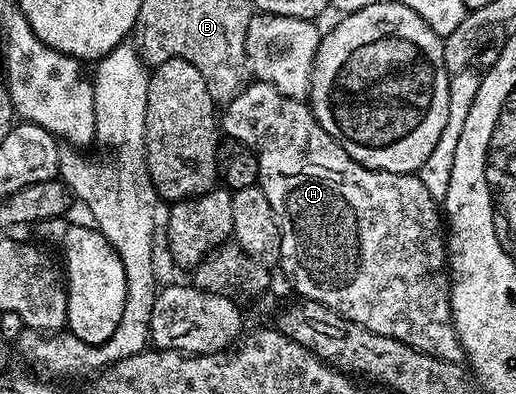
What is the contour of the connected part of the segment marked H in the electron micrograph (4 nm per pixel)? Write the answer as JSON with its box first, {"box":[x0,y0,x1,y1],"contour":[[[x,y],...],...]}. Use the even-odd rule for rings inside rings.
{"box":[221,82,464,364],"contour":[[[258,82],[248,83],[241,94],[226,101],[221,112],[221,128],[232,140],[239,140],[255,151],[259,163],[258,187],[263,189],[265,198],[269,198],[269,206],[273,206],[275,219],[279,221],[279,258],[278,267],[283,267],[287,280],[299,291],[304,300],[315,300],[324,304],[329,310],[341,314],[349,322],[357,322],[357,326],[365,326],[365,330],[373,330],[373,334],[385,334],[385,338],[397,338],[397,342],[405,342],[417,350],[454,364],[464,359],[463,347],[455,333],[451,317],[451,286],[447,266],[447,246],[445,228],[441,223],[440,205],[431,197],[429,190],[421,186],[418,175],[410,172],[378,172],[357,163],[336,142],[330,134],[317,122],[314,112],[304,101],[283,96],[273,86]]]}

